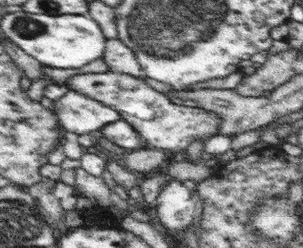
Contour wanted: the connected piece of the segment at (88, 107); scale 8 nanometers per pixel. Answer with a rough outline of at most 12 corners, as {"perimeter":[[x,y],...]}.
{"perimeter":[[73,89],[55,100],[60,125],[79,135],[121,120]]}

